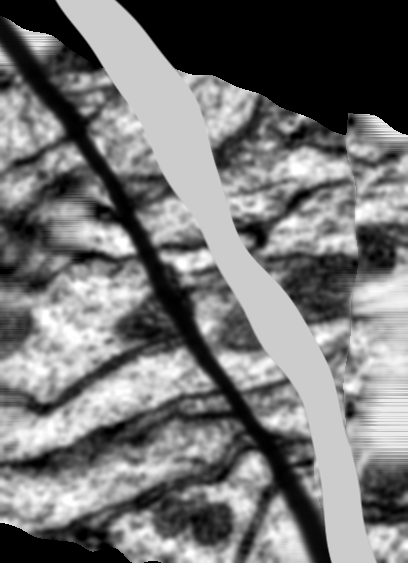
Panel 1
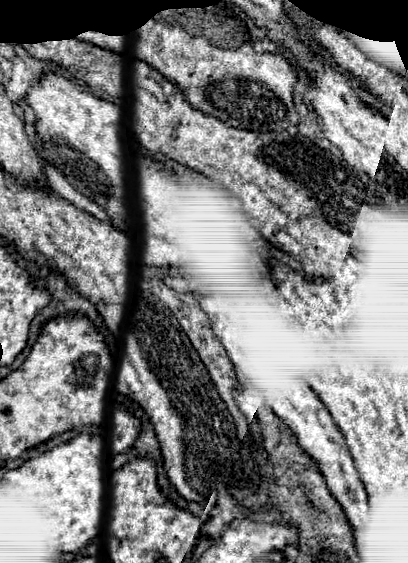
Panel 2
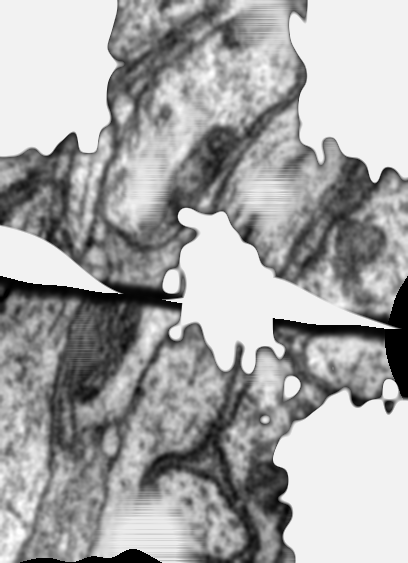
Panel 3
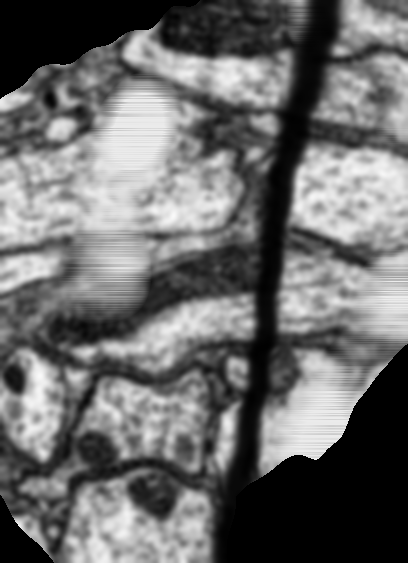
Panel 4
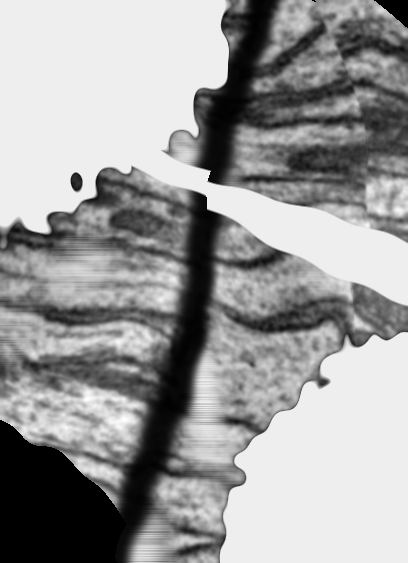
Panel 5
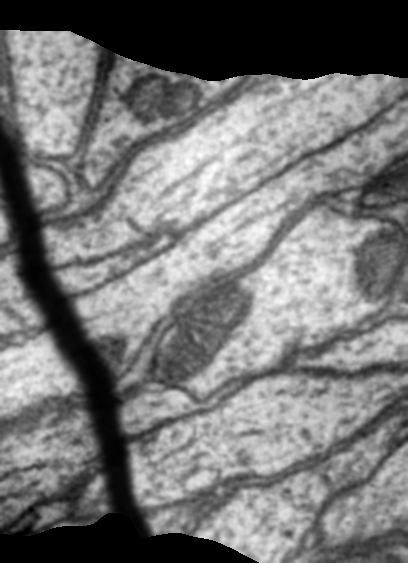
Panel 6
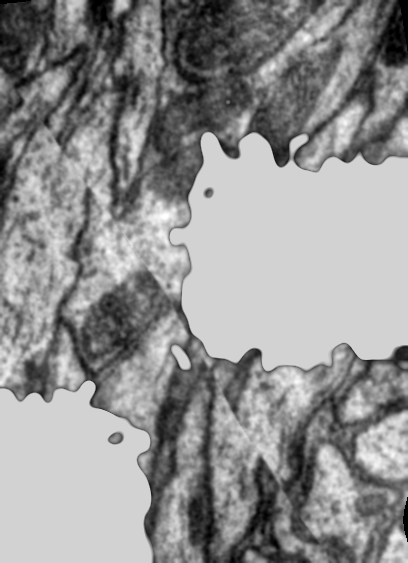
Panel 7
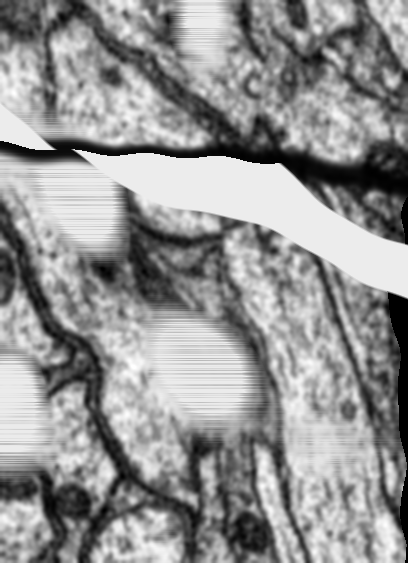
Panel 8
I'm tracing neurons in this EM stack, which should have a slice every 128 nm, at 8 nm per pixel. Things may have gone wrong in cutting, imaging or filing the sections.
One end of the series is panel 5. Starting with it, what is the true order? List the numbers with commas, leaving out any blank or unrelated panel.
5, 7, 6, 1, 3, 8, 4, 2

